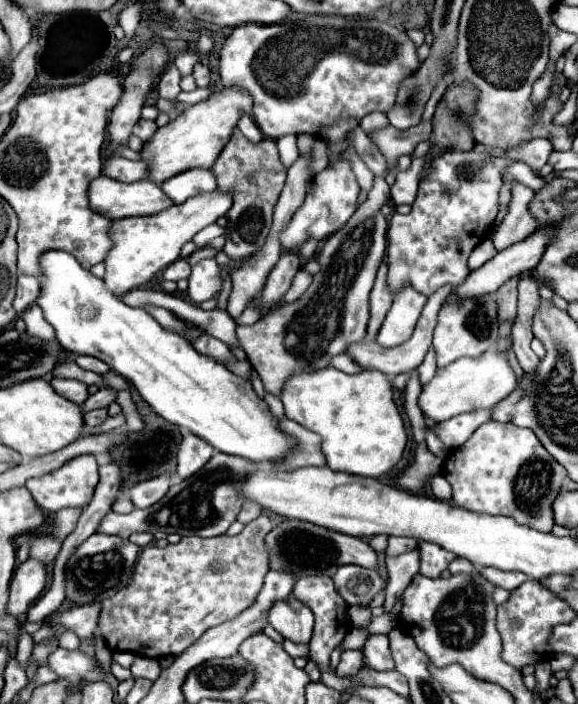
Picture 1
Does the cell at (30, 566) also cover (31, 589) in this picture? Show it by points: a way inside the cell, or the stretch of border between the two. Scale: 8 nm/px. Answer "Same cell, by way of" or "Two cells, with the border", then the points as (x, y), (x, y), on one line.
Same cell, by way of (38, 574)

